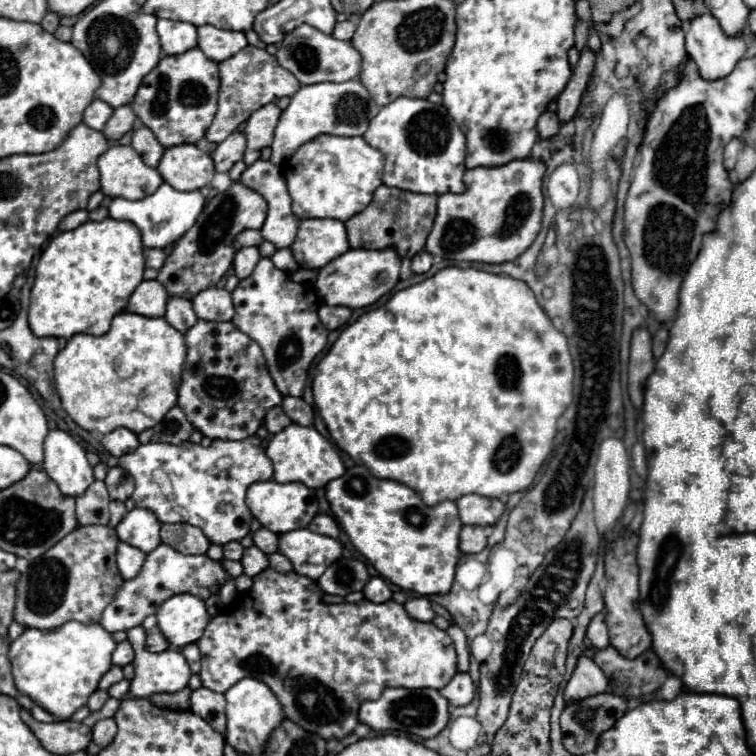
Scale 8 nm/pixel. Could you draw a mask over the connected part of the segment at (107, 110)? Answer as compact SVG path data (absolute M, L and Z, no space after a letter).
M93 100L93 102L87 106L85 114L83 114L83 122L85 122L89 128L93 128L93 130L103 130L103 126L105 126L105 122L109 120L111 114L113 114L113 108L111 108L107 102L103 102L103 100Z

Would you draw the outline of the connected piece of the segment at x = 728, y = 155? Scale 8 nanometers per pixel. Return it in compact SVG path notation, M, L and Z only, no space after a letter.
M733 138L733 140L725 146L725 168L727 168L727 170L731 170L731 168L735 166L737 156L739 156L741 150L743 150L743 142L741 142L739 138Z

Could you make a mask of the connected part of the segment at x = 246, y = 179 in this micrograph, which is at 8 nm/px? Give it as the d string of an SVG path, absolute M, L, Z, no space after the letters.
M257 160L251 166L247 166L247 170L241 176L241 182L245 186L257 190L259 194L263 194L263 198L269 204L269 214L267 214L267 220L265 220L265 224L261 228L263 240L269 240L271 244L275 244L275 248L289 248L295 242L299 220L297 220L297 216L291 210L291 196L287 192L287 184L285 184L285 178L281 176L281 170L275 164L271 164L271 162Z

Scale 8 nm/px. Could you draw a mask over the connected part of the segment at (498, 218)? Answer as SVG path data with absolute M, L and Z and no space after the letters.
M515 160L499 168L473 168L463 176L465 192L463 194L441 194L437 200L437 216L433 228L427 236L425 250L433 256L443 256L447 260L467 260L467 262L511 262L521 256L537 232L541 230L541 212L543 212L543 180L545 164L533 160Z

